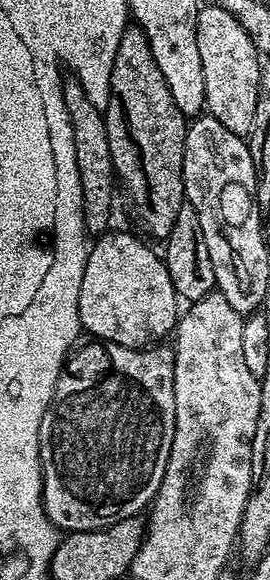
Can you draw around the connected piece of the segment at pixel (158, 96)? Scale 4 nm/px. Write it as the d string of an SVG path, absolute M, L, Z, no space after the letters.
M135 25L125 27L118 44L117 56L114 57L113 72L110 73L111 98L106 106L104 124L110 141L110 157L112 169L121 188L128 190L136 211L140 214L140 223L160 241L167 240L174 229L174 217L178 217L178 209L186 202L184 198L184 142L188 132L186 117L174 105L174 97L170 97L170 89L166 85L166 77L162 77L162 69L158 69L158 61L154 61L154 53L150 53L148 38L144 30Z

